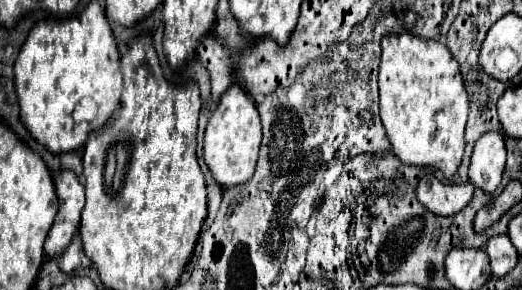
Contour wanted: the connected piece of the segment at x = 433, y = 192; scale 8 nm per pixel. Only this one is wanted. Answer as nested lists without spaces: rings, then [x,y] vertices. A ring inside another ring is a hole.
[[[427,173],[419,179],[417,199],[435,215],[455,215],[471,201],[473,189],[471,183],[445,185],[433,173]]]

